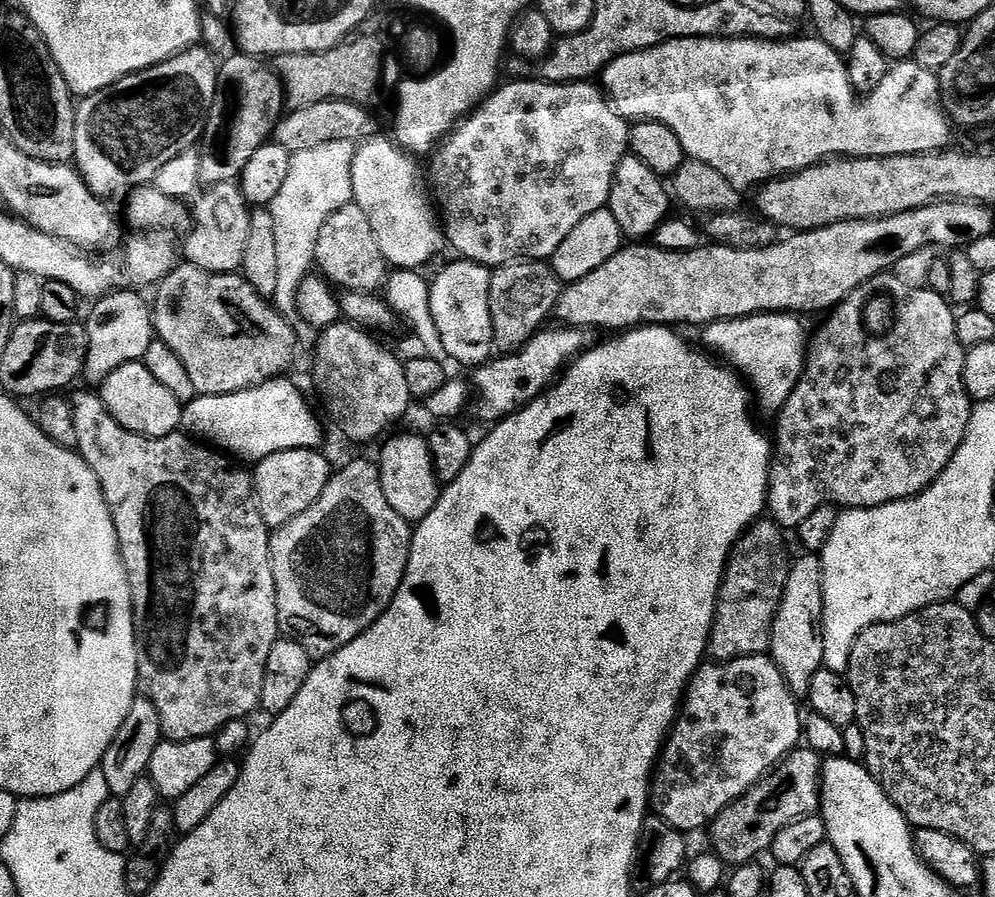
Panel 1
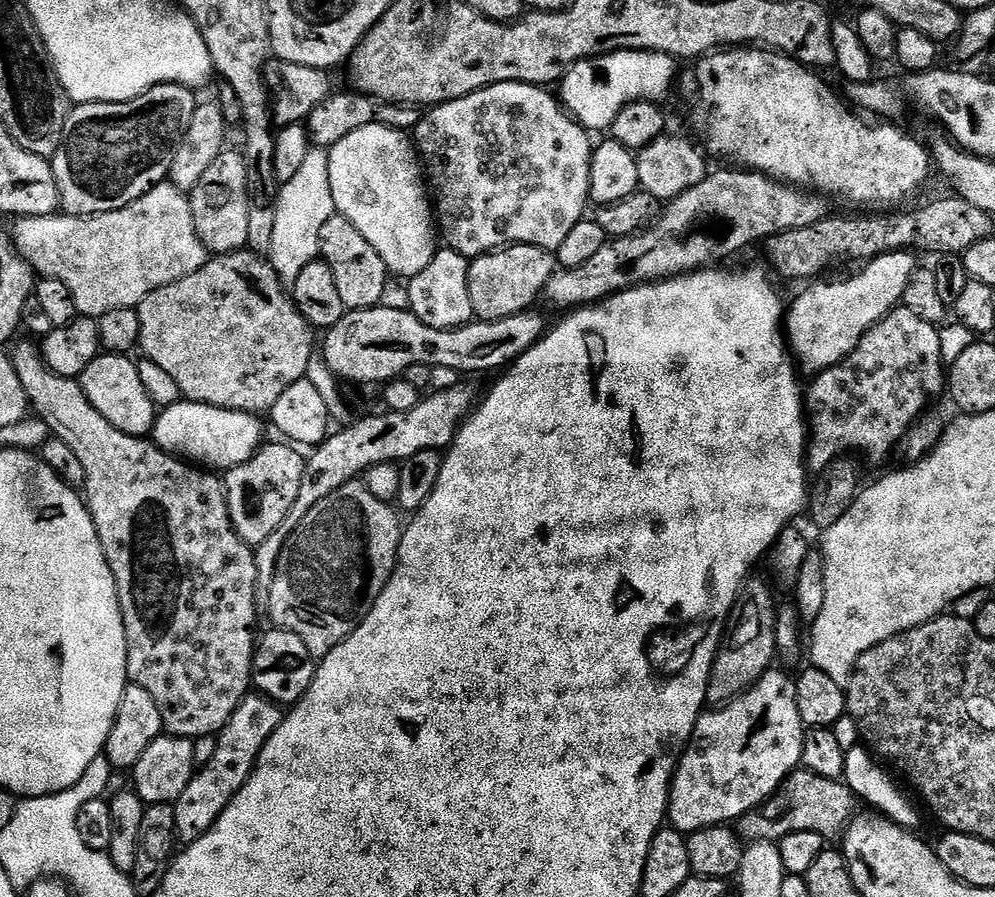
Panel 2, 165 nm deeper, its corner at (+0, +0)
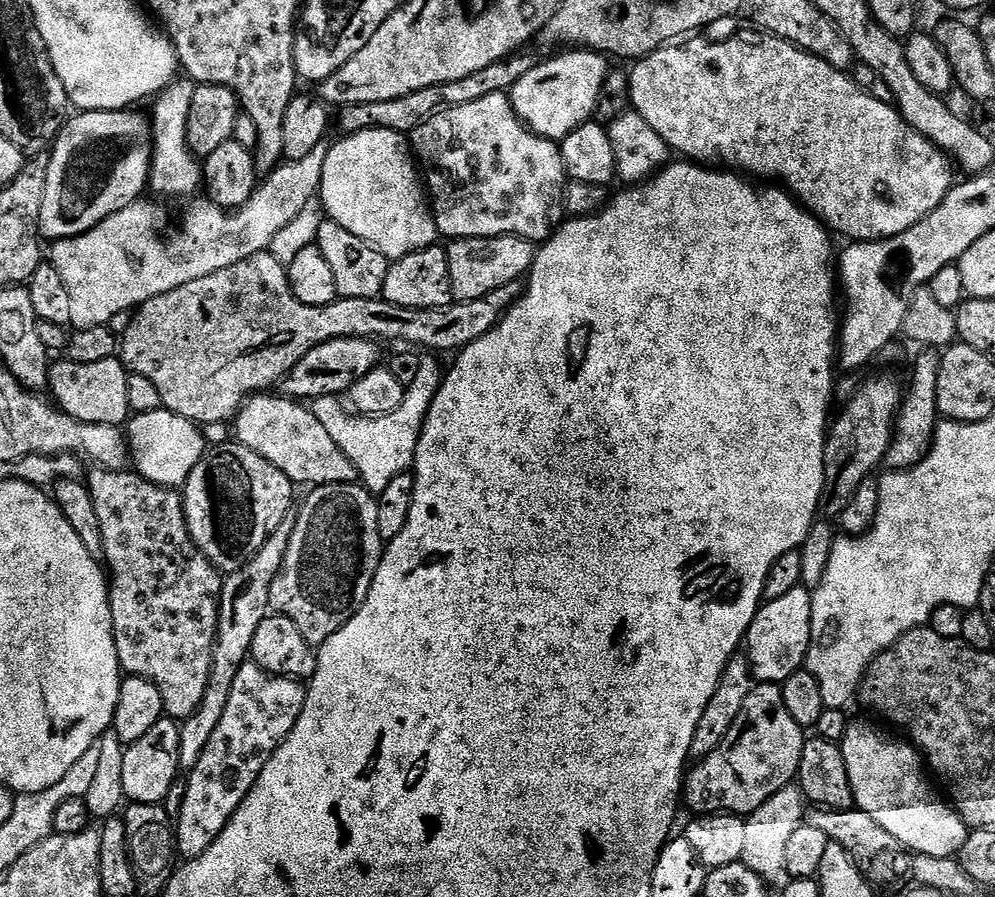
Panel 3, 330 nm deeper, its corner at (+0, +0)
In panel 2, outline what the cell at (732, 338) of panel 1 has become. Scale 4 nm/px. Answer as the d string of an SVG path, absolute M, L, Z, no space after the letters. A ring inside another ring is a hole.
M911 251L891 252L885 256L875 256L857 270L853 276L844 276L841 280L817 279L809 283L796 297L792 304L786 308L786 343L798 365L799 371L815 378L828 368L841 364L860 339L867 334L873 326L904 299L904 291L918 267L917 257Z

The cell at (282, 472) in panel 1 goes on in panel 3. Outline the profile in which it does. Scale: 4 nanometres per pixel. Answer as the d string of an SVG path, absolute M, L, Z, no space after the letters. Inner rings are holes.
M231 443L220 444L217 448L209 447L182 486L184 517L192 540L200 547L202 554L206 554L212 565L224 574L235 574L245 568L253 554L262 550L266 538L270 538L270 534L274 534L274 530L278 530L278 526L282 526L282 522L289 519L293 511L292 480L286 478L286 474L282 474L278 466L266 462L262 454L256 454L242 443Z

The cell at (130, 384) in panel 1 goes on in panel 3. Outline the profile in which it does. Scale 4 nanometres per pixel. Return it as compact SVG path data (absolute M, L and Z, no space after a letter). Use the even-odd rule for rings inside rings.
M67 358L51 365L48 370L48 387L55 407L65 416L74 418L83 424L123 425L129 419L130 394L128 393L127 368L119 359L113 358L102 362L74 362Z

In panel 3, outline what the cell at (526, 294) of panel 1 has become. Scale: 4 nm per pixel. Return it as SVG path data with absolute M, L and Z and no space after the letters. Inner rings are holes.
M495 236L453 240L447 245L448 261L452 267L452 295L457 301L482 298L498 286L527 277L536 257L537 245L521 236Z

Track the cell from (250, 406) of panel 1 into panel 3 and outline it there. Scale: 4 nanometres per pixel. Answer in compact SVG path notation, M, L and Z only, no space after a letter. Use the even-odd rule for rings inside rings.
M162 407L150 414L135 414L127 421L126 439L131 463L142 478L163 488L179 489L204 457L206 443L201 429L194 422Z

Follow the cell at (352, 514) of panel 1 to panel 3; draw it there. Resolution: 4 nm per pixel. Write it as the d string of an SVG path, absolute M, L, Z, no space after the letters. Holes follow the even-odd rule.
M321 484L309 492L312 493L305 498L300 513L299 508L295 513L294 534L290 534L290 546L286 550L282 570L278 578L274 578L274 586L270 586L270 608L273 613L288 616L290 622L302 630L302 638L306 638L306 642L319 646L338 634L338 630L358 614L362 602L366 602L386 543L378 530L377 497L363 484Z

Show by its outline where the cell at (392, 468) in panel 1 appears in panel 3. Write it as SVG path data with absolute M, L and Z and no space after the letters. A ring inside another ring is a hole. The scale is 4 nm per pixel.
M257 394L245 400L244 407L234 417L235 439L250 450L254 450L256 454L262 454L262 458L266 458L266 462L278 466L278 470L282 470L282 474L286 474L286 478L290 478L293 485L319 486L321 484L353 483L357 479L354 462L350 462L350 458L346 458L346 454L342 454L338 442L334 442L334 438L330 438L330 434L326 434L322 422L318 422L318 418L314 418L311 407L283 394L272 395L276 394Z

